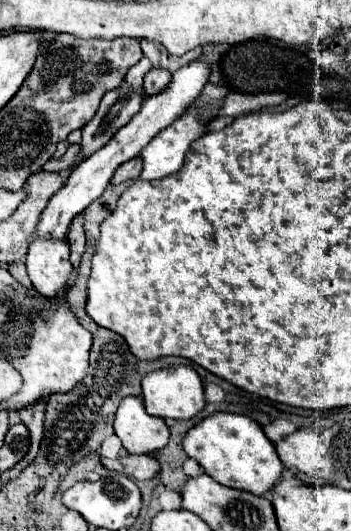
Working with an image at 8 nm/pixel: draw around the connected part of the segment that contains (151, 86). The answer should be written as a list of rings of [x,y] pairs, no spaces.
[[[152,68],[144,78],[146,94],[162,92],[162,88],[166,88],[166,84],[170,84],[170,72],[164,68]]]

